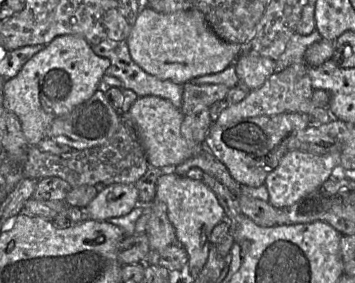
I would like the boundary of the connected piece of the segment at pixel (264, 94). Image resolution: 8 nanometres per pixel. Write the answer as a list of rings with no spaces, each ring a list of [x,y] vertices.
[[[305,61],[294,63],[280,72],[274,72],[264,84],[249,92],[241,102],[229,104],[220,114],[214,127],[222,127],[239,119],[271,116],[282,113],[301,113],[310,118],[311,124],[325,124],[333,120],[333,116],[325,107],[315,106],[312,102],[313,88],[308,75],[308,65]]]

